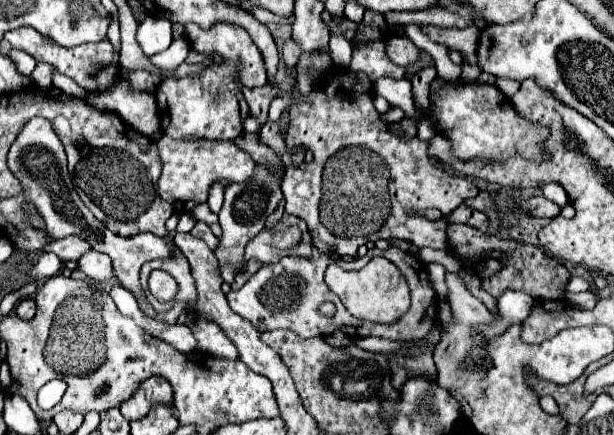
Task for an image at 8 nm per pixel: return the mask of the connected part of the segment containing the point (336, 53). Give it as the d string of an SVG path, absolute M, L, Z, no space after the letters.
M332 35L330 39L330 57L338 67L348 69L350 65L350 57L352 57L352 45L346 37L336 37Z

